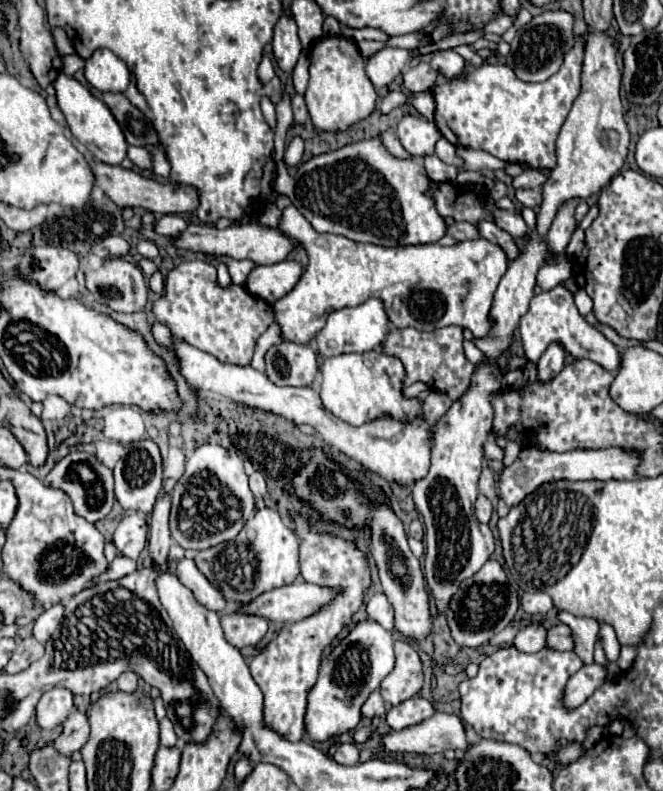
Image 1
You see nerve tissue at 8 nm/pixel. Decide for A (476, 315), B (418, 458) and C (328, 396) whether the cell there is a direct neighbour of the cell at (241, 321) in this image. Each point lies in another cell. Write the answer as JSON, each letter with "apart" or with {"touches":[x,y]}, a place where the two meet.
{"A":{"touches":[273,313]},"B":{"touches":[195,346]},"C":"apart"}

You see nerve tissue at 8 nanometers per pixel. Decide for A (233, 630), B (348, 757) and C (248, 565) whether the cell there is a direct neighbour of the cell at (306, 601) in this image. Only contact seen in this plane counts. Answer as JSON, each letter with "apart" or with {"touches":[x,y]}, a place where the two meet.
{"A":{"touches":[253,614]},"B":"apart","C":{"touches":[267,590]}}

